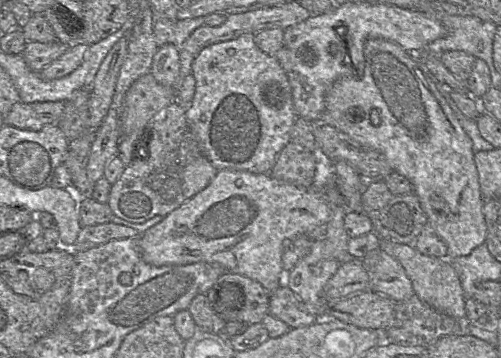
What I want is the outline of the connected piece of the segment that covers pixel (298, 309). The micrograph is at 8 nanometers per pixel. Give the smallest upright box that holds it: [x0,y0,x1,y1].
[268,286,319,329]

